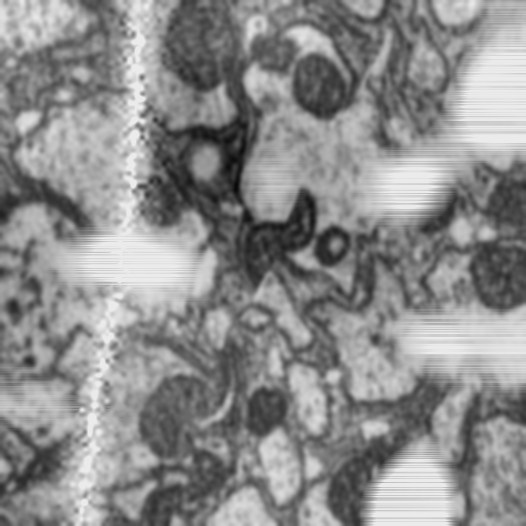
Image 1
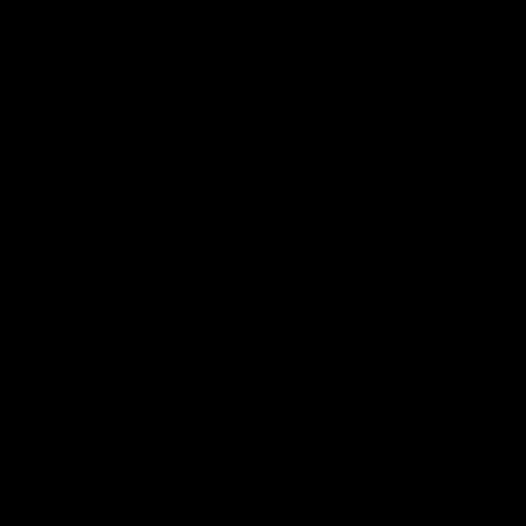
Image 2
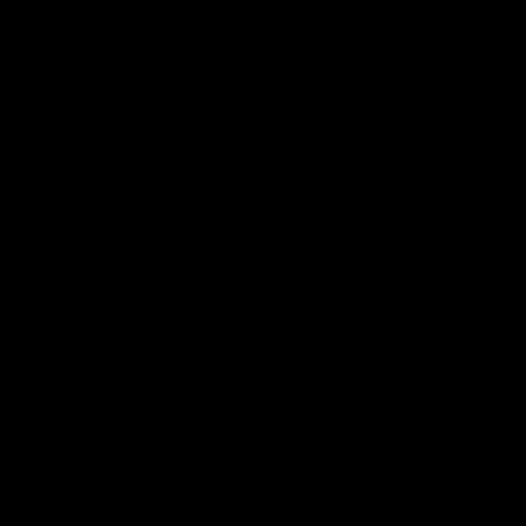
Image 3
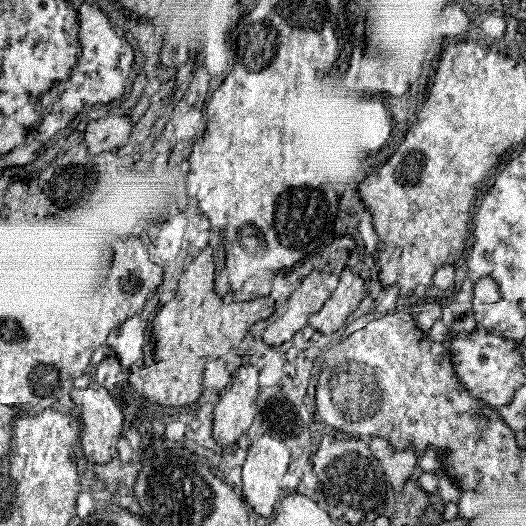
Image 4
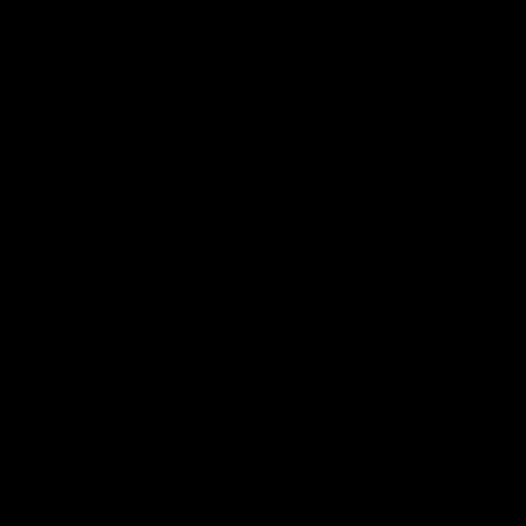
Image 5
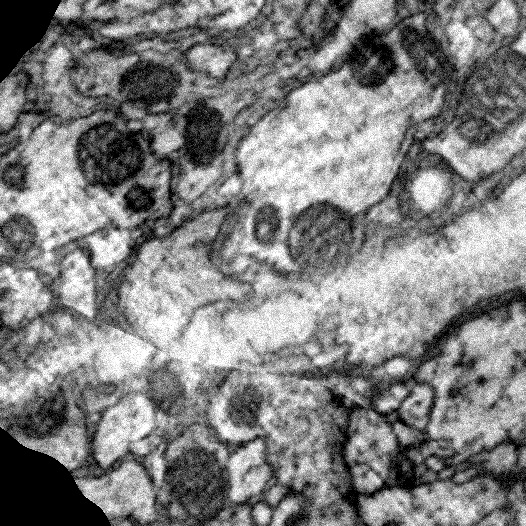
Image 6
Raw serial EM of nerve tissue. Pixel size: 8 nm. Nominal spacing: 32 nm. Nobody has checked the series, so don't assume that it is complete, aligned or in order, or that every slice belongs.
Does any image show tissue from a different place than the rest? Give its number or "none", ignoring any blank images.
none

